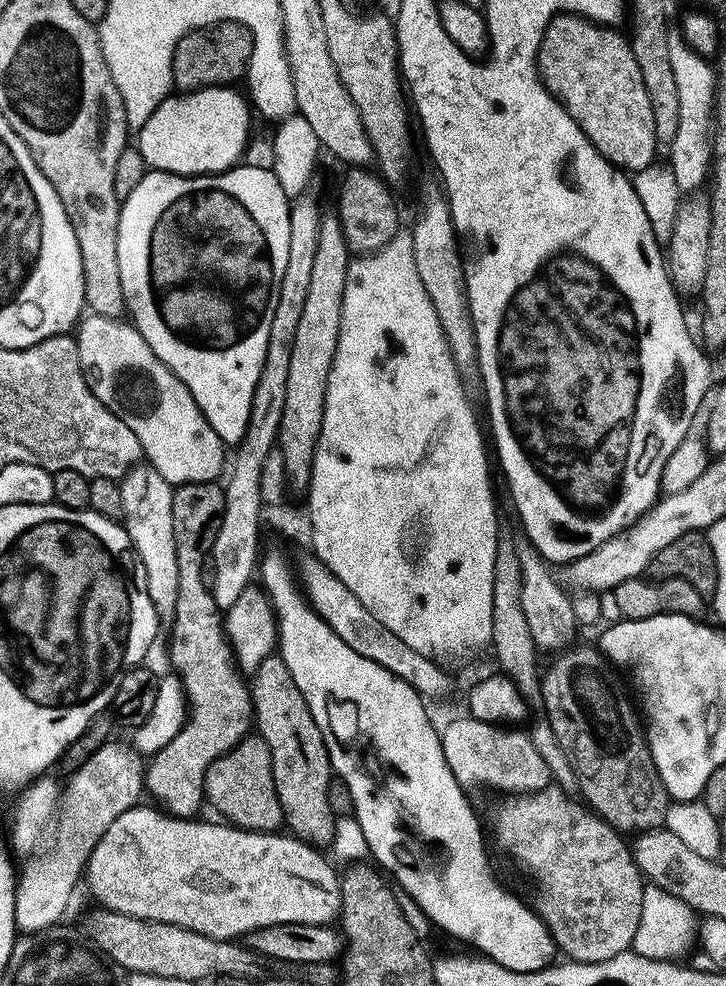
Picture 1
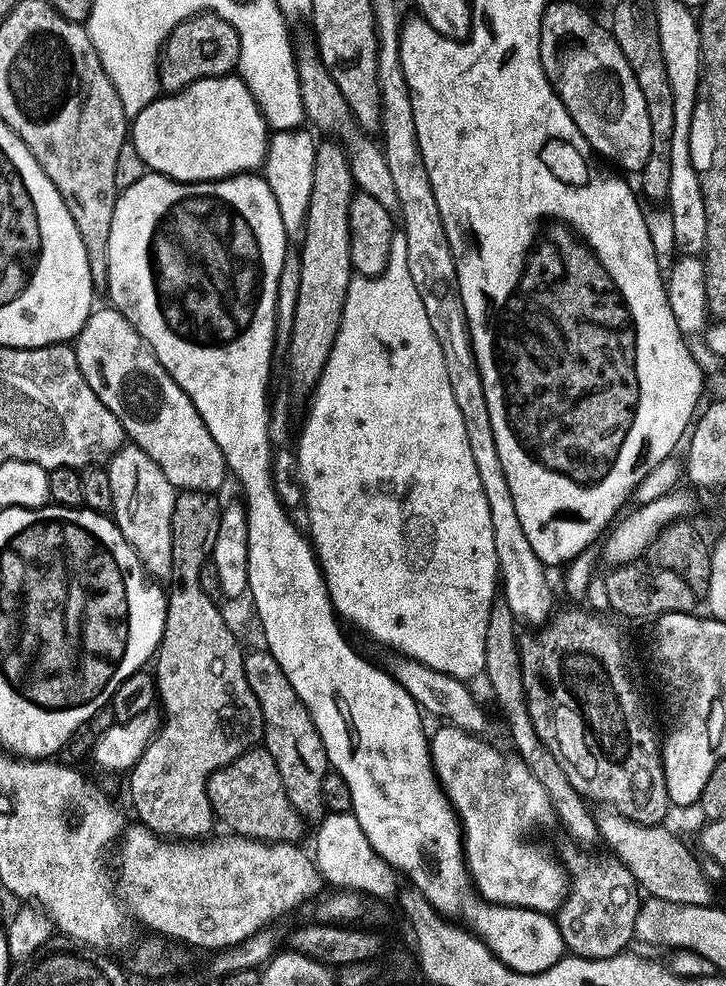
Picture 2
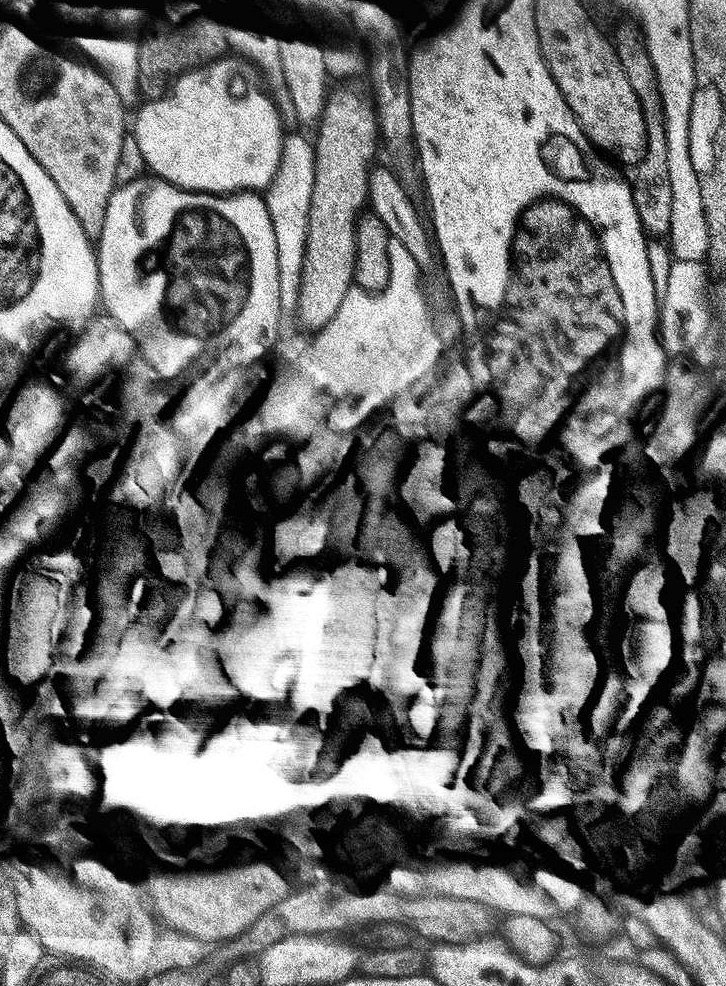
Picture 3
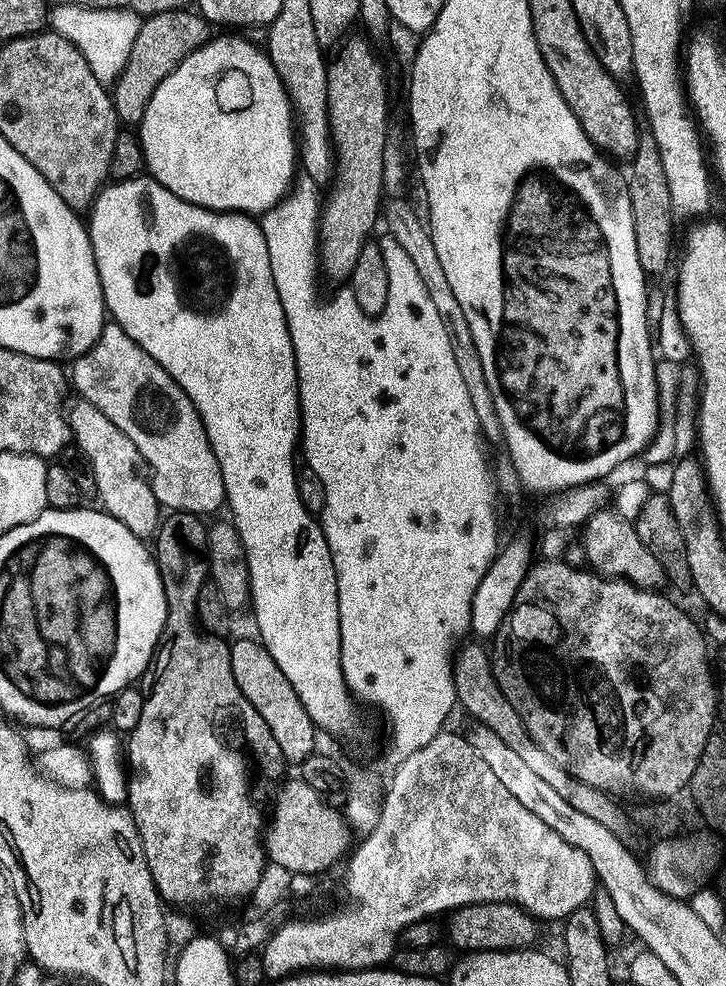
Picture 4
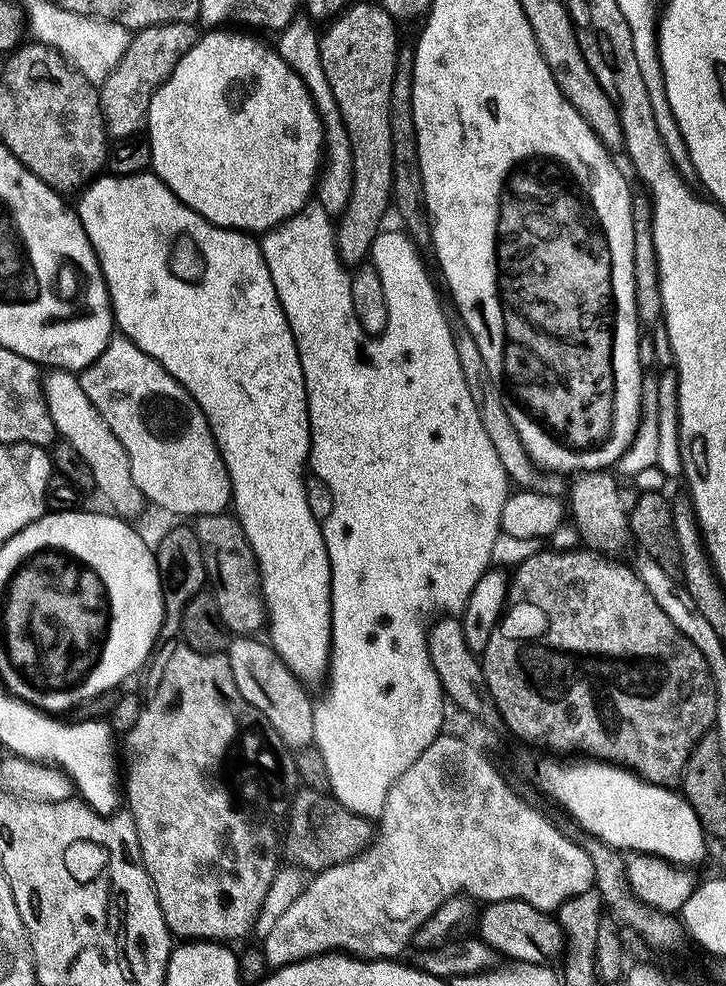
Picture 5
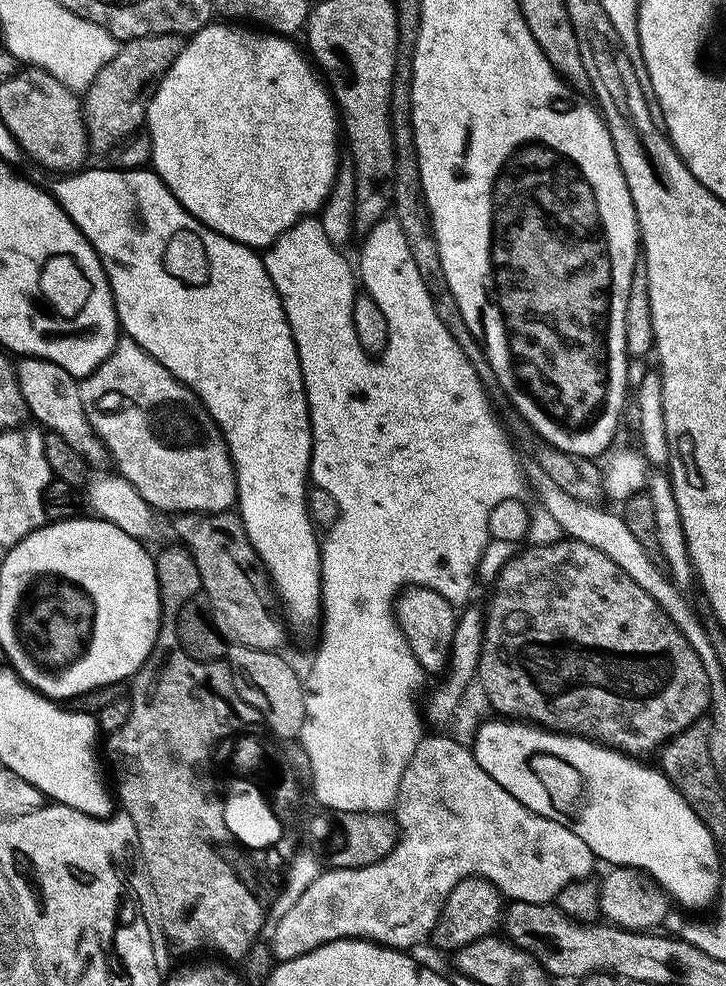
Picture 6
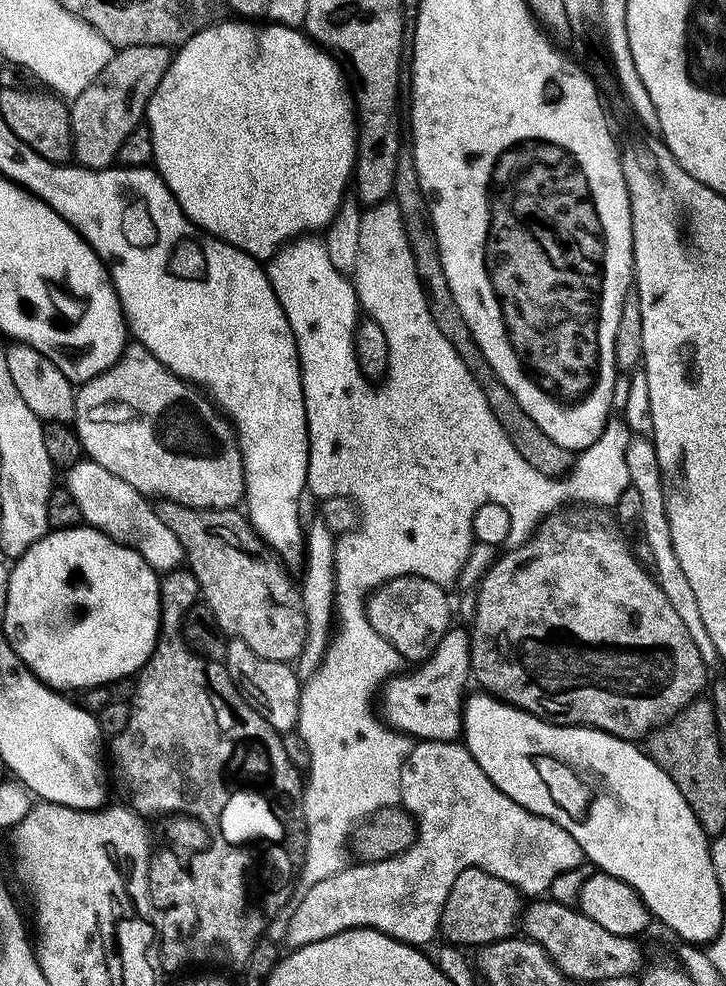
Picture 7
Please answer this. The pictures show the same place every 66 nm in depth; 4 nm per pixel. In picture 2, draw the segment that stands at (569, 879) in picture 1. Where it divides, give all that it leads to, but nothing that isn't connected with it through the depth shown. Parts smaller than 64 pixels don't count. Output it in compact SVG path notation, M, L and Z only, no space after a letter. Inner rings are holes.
M576 851L578 852L566 860L566 871L571 880L567 897L554 916L565 949L571 955L587 960L618 956L631 945L628 943L633 943L634 922L642 903L641 889L630 870L615 856L587 856L587 851ZM582 874L587 875L581 876Z

